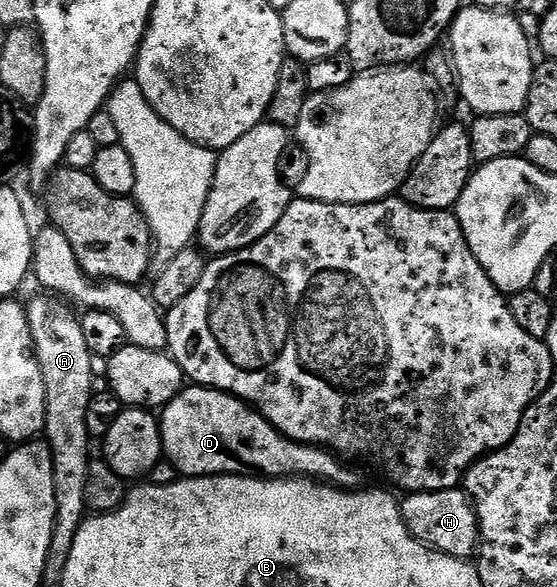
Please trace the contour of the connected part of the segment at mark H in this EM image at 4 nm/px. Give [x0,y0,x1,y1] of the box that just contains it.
[400,488,479,561]

